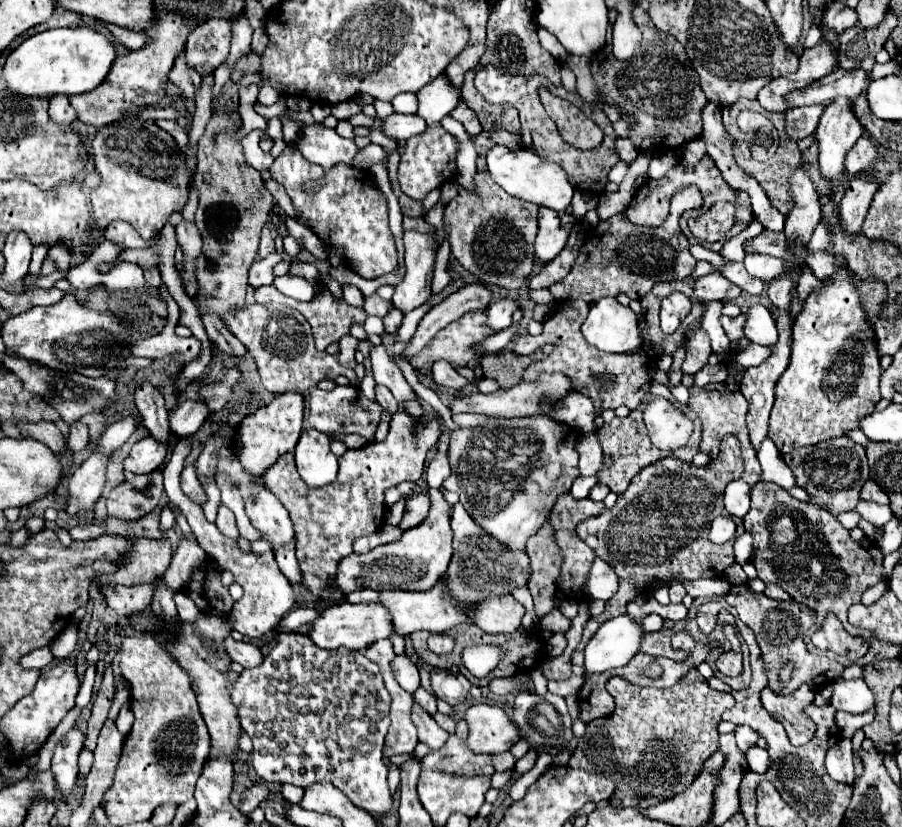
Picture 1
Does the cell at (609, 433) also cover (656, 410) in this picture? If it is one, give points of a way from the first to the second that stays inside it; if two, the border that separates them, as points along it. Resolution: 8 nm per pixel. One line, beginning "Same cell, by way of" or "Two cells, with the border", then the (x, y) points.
Two cells, with the border (648, 400), (643, 411), (643, 421), (647, 428), (647, 435), (649, 435), (650, 442), (653, 442), (653, 445), (670, 454)

